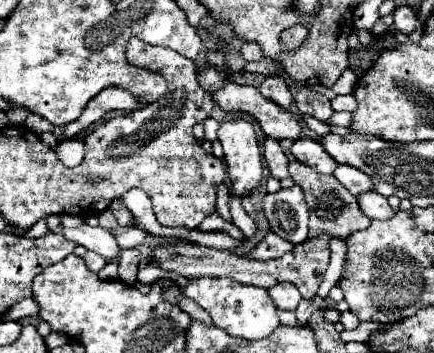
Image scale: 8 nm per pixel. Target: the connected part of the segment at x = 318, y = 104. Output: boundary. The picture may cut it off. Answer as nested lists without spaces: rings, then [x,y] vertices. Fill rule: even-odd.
[[[302,87],[296,95],[296,105],[300,109],[300,113],[316,117],[320,121],[328,121],[334,115],[334,109],[330,105],[330,99],[324,97],[320,91],[312,89],[312,87]]]

